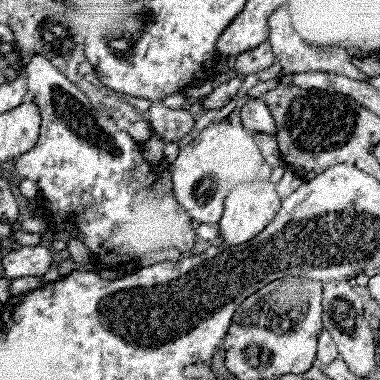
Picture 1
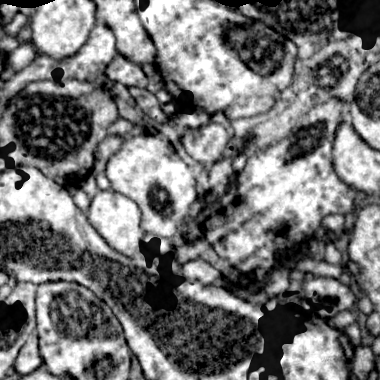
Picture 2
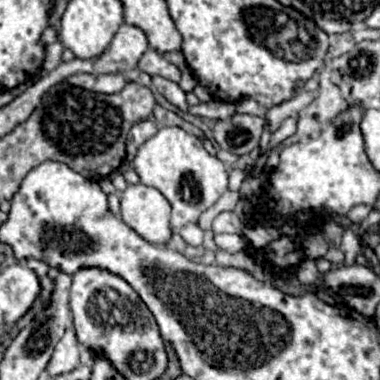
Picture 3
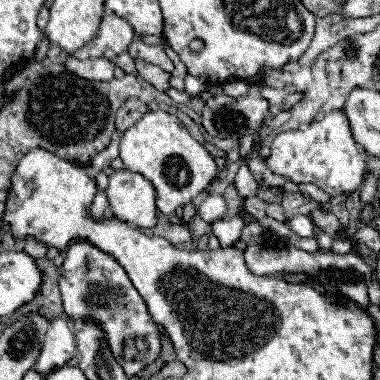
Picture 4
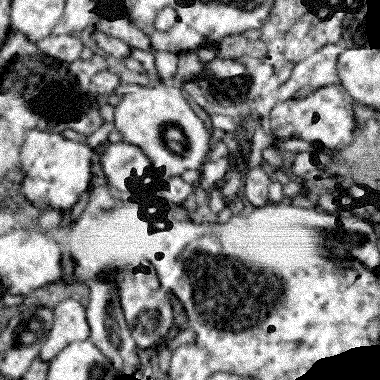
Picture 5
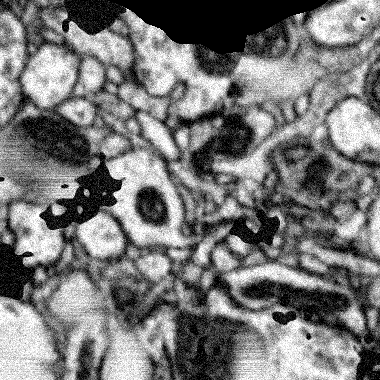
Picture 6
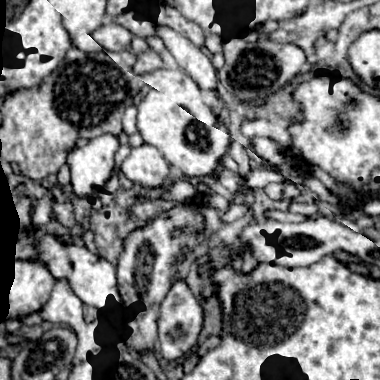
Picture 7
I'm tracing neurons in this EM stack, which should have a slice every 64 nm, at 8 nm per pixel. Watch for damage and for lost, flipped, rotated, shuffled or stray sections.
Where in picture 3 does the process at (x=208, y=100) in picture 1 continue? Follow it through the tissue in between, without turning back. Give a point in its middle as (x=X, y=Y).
(x=171, y=90)

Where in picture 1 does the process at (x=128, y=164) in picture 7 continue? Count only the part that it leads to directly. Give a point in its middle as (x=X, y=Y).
(x=249, y=206)

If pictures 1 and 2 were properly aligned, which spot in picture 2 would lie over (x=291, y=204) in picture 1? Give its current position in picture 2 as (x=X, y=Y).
(x=77, y=213)

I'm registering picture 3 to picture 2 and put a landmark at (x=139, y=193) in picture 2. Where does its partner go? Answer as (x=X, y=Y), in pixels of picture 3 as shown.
(x=173, y=188)

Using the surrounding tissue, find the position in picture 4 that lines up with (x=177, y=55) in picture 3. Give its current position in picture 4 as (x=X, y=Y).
(x=166, y=42)

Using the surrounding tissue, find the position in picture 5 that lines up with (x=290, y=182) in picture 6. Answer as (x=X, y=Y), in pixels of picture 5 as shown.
(x=299, y=123)

